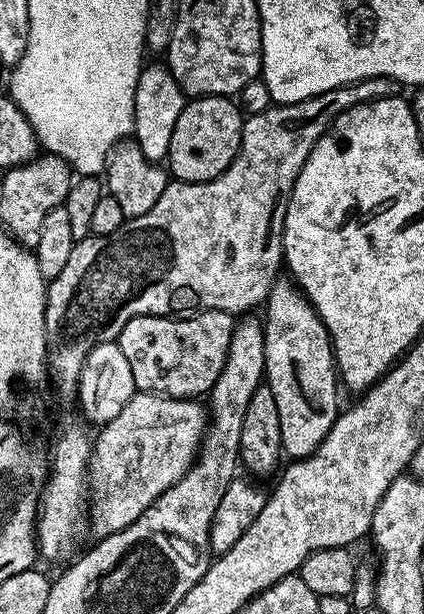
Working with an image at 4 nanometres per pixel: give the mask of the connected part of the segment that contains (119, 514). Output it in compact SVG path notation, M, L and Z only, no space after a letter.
M160 393L133 394L133 398L111 419L111 423L100 426L101 433L91 445L89 454L89 471L87 474L87 525L93 529L94 538L109 537L112 533L123 531L163 491L167 491L179 479L183 479L186 471L193 466L207 428L207 409L200 400L188 397L162 397Z

